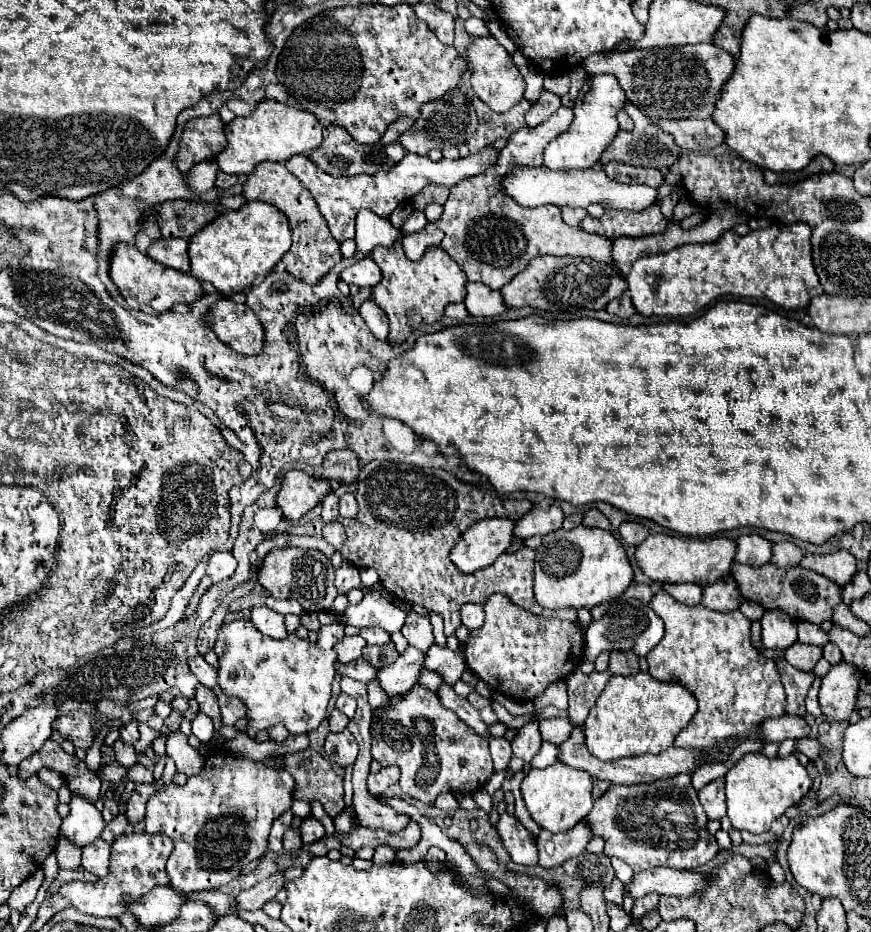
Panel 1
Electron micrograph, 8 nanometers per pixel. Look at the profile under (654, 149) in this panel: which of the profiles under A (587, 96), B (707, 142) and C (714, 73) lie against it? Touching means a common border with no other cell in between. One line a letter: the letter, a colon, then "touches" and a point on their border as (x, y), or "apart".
A: touches (607, 146)
B: touches (668, 134)
C: touches (639, 109)

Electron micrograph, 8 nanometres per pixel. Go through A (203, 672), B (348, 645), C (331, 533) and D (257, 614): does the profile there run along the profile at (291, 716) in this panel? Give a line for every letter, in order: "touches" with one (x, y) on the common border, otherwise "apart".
A: touches (217, 679)
B: touches (334, 647)
C: apart
D: touches (267, 634)

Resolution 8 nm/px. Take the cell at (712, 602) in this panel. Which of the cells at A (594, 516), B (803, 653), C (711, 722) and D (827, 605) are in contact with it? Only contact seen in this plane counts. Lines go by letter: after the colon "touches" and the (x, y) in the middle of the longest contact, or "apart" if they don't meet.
A: apart
B: apart
C: touches (716, 610)
D: touches (736, 587)

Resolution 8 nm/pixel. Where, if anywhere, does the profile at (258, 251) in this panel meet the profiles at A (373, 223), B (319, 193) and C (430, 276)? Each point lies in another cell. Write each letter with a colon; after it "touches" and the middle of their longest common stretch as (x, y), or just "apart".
A: apart
B: apart
C: apart

